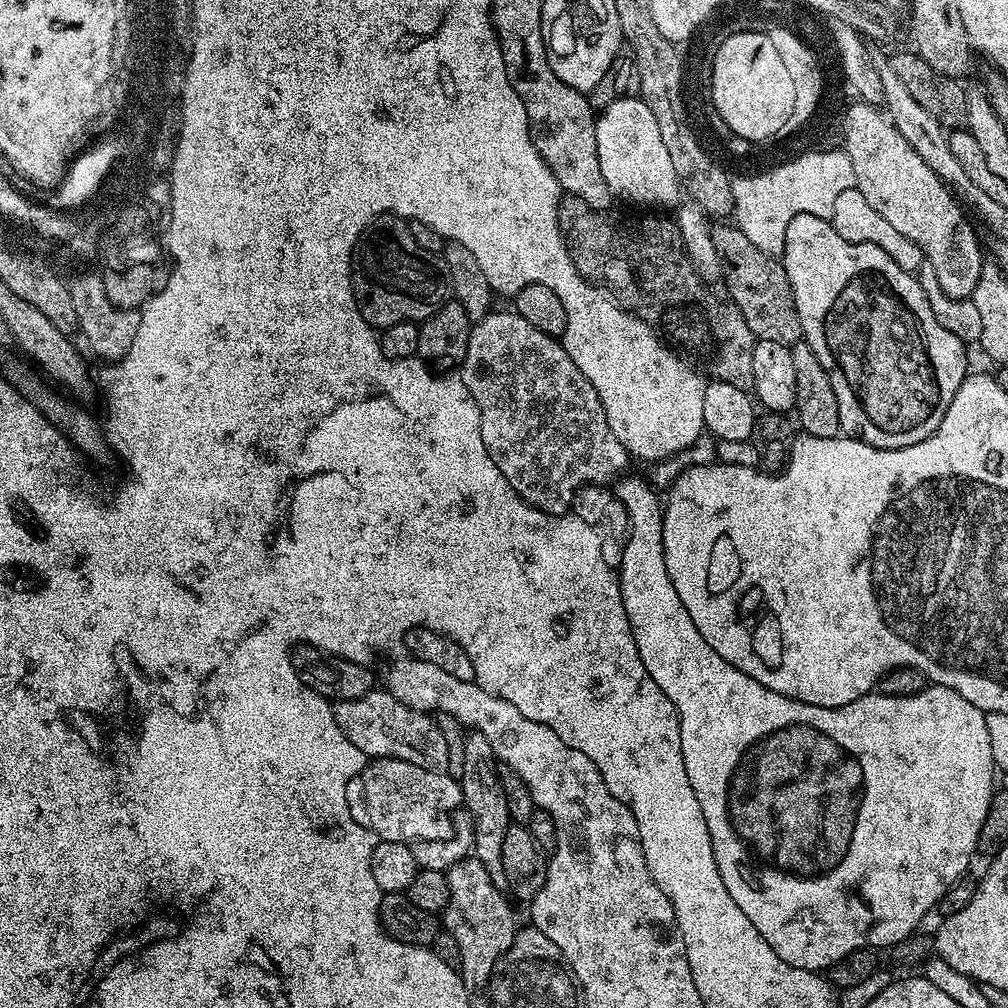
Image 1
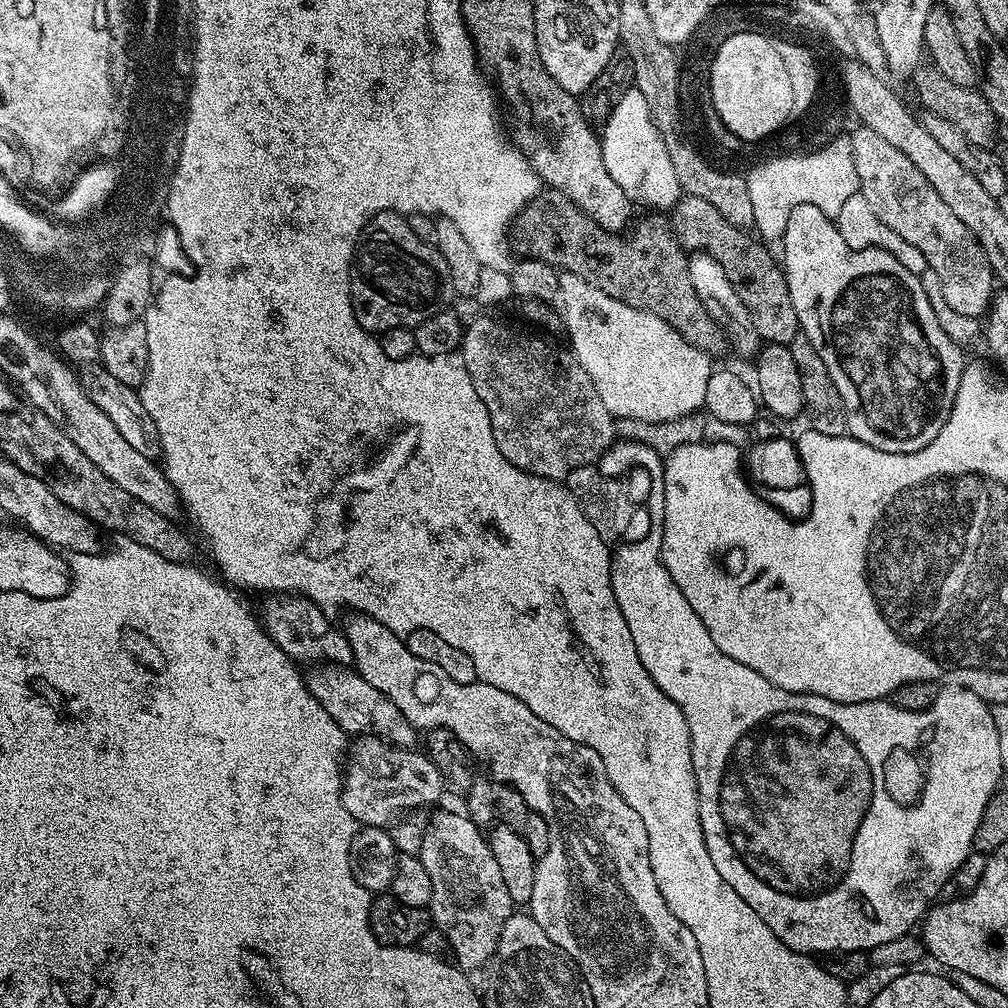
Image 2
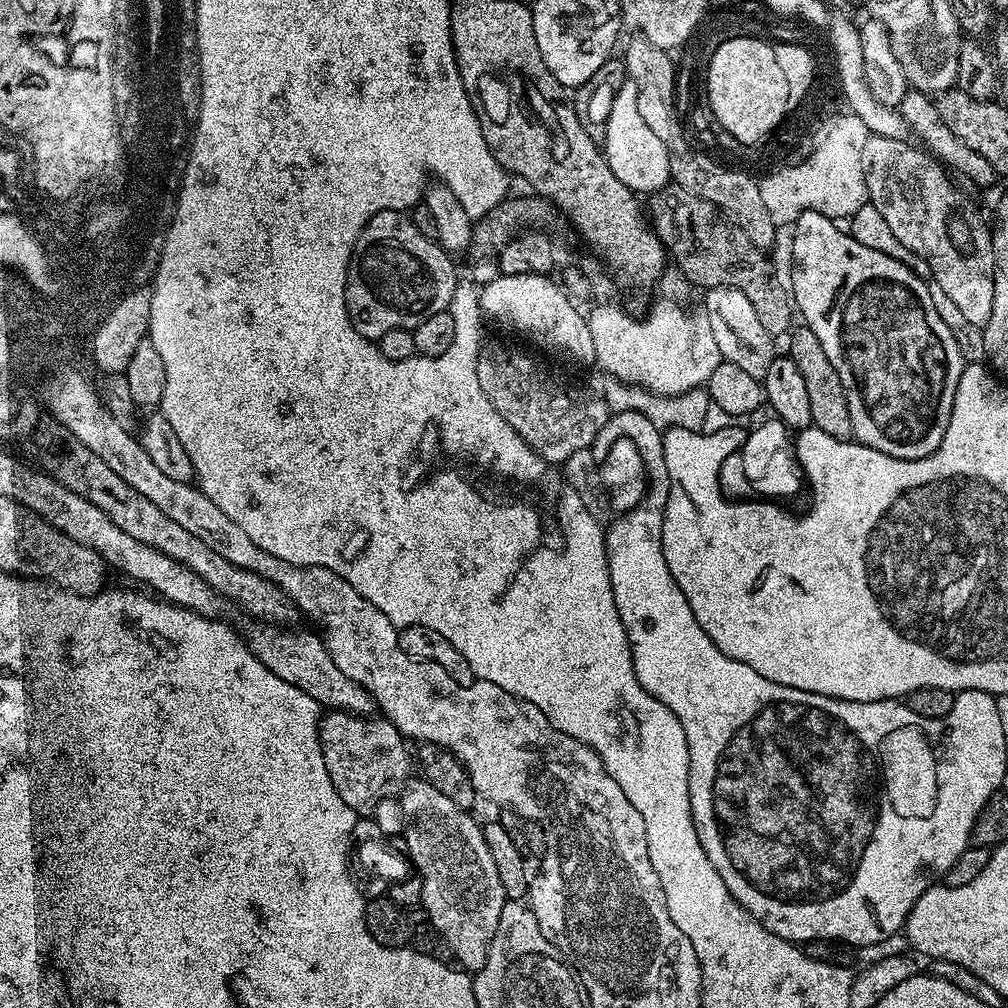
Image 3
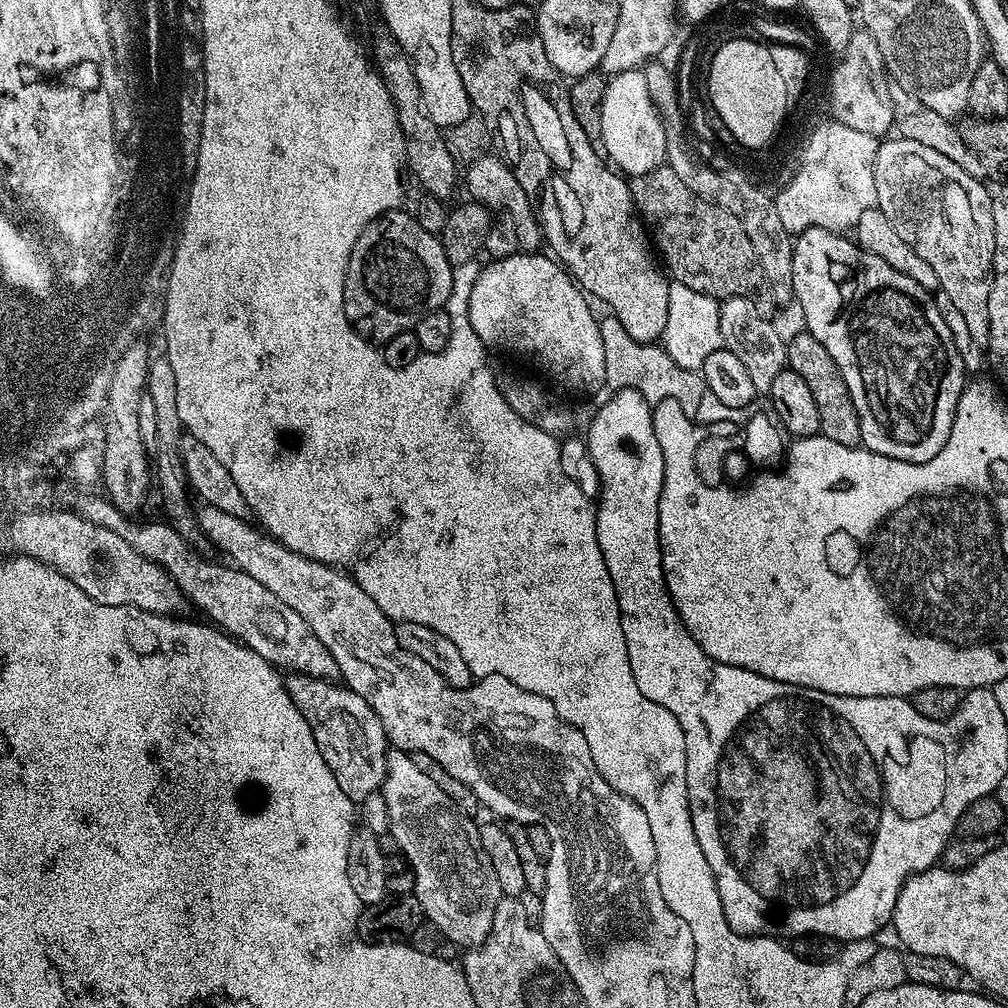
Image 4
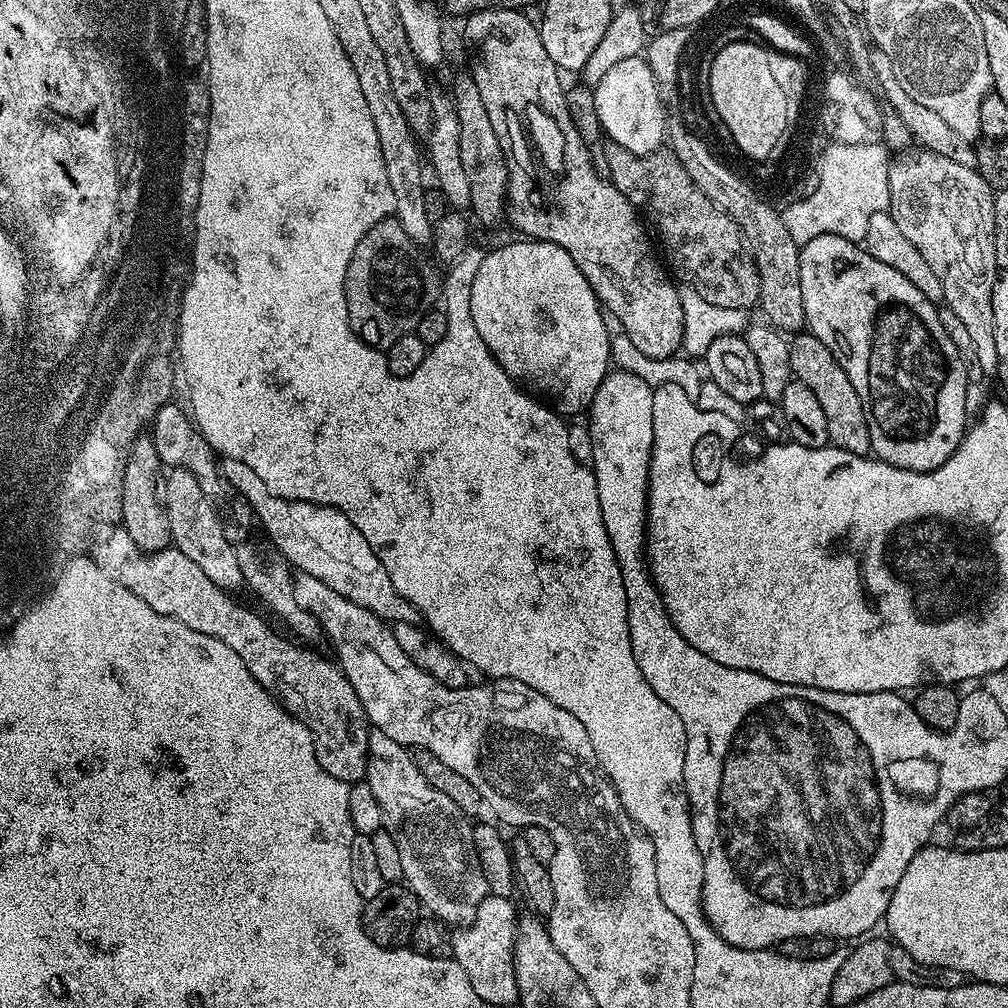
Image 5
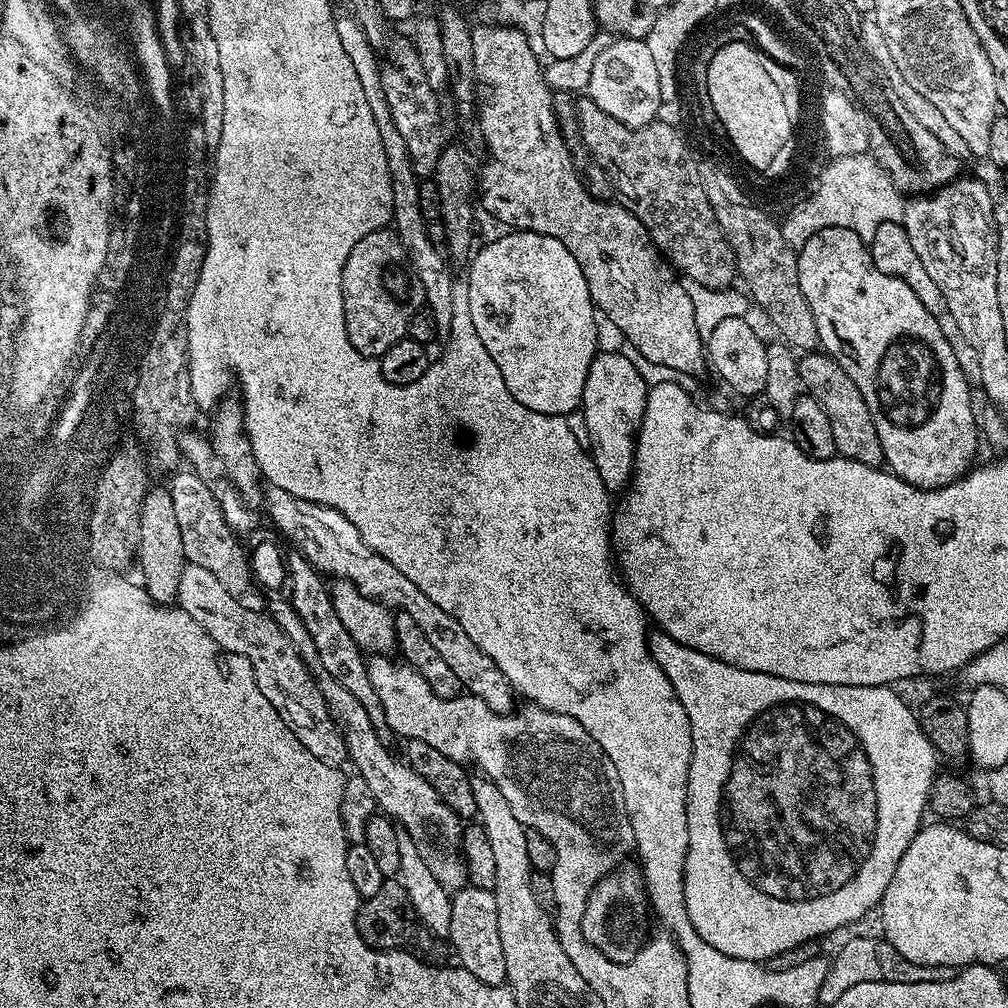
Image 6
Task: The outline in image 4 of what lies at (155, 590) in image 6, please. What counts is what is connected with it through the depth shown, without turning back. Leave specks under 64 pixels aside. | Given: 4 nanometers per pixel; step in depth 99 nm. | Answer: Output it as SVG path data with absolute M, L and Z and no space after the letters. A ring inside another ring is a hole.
M132 344L116 360L116 365L110 368L108 378L108 396L104 400L102 411L102 427L104 430L104 458L102 469L104 468L104 488L107 499L111 500L112 505L118 511L125 514L136 514L144 504L144 499L148 496L148 483L151 485L154 480L154 472L150 467L149 450L146 447L139 430L138 402L139 398L146 393L148 382L148 369L150 359L148 360L148 348L144 344Z

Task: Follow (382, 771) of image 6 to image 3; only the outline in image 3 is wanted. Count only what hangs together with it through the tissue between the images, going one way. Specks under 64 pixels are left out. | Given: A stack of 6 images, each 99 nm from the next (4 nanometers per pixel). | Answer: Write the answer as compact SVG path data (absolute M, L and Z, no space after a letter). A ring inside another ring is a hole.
M422 778L417 780L417 783L415 781L413 786L404 790L400 798L405 819L408 821L402 838L406 840L408 854L421 876L418 886L422 890L424 908L431 929L439 933L450 946L453 959L465 971L474 974L485 962L507 896L502 888L502 882L498 882L494 858L491 857L489 846L486 845L481 823L477 823L467 809L455 805L433 784Z

